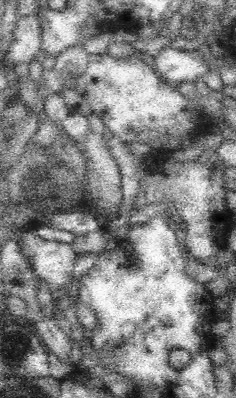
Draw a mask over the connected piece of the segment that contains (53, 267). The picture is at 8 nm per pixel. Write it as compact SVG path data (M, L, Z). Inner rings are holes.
M23 229L19 239L22 254L30 260L40 281L46 282L57 296L64 293L73 277L75 261L80 256L71 244L42 239L33 229Z

